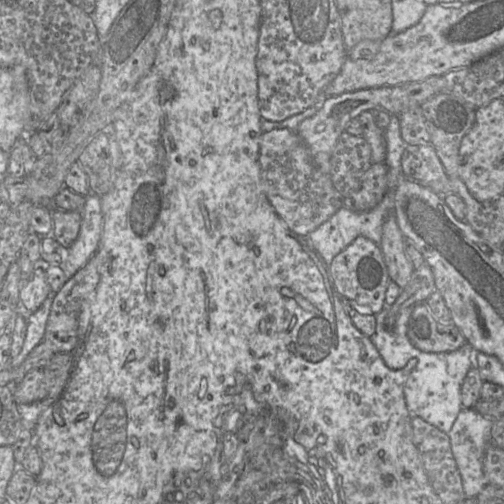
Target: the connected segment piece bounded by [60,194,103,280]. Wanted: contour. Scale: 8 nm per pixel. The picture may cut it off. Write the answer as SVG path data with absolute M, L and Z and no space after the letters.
M89 194L81 213L80 232L74 243L66 250L61 268L69 280L83 268L98 250L103 227L100 197Z

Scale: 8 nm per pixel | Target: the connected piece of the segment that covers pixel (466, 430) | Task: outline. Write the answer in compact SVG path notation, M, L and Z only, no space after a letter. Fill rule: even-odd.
M462 408L450 432L447 433L466 498L476 498L488 484L484 473L484 455L488 444L492 442L492 425L492 419L484 417L475 409Z

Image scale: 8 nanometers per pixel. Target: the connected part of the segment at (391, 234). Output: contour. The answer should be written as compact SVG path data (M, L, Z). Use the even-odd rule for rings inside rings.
M391 212L383 225L380 248L391 281L401 289L406 287L415 270L406 255L405 240L406 238L397 224L395 214Z

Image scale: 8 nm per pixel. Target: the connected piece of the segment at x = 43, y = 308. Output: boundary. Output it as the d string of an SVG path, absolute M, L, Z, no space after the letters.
M51 293L42 305L33 313L27 314L26 338L21 352L15 358L10 360L11 367L17 367L23 363L29 353L40 344L45 337L45 330L49 318L51 306L54 300L54 294Z

